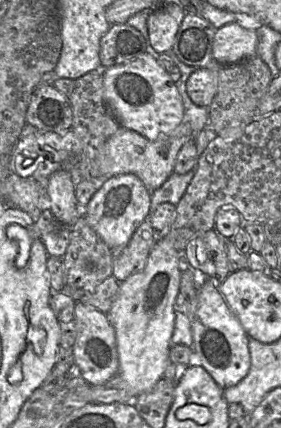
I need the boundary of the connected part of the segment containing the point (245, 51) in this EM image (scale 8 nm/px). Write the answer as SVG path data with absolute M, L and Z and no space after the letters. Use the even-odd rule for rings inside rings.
M234 22L216 30L212 55L217 65L233 65L256 56L257 46L256 32Z

